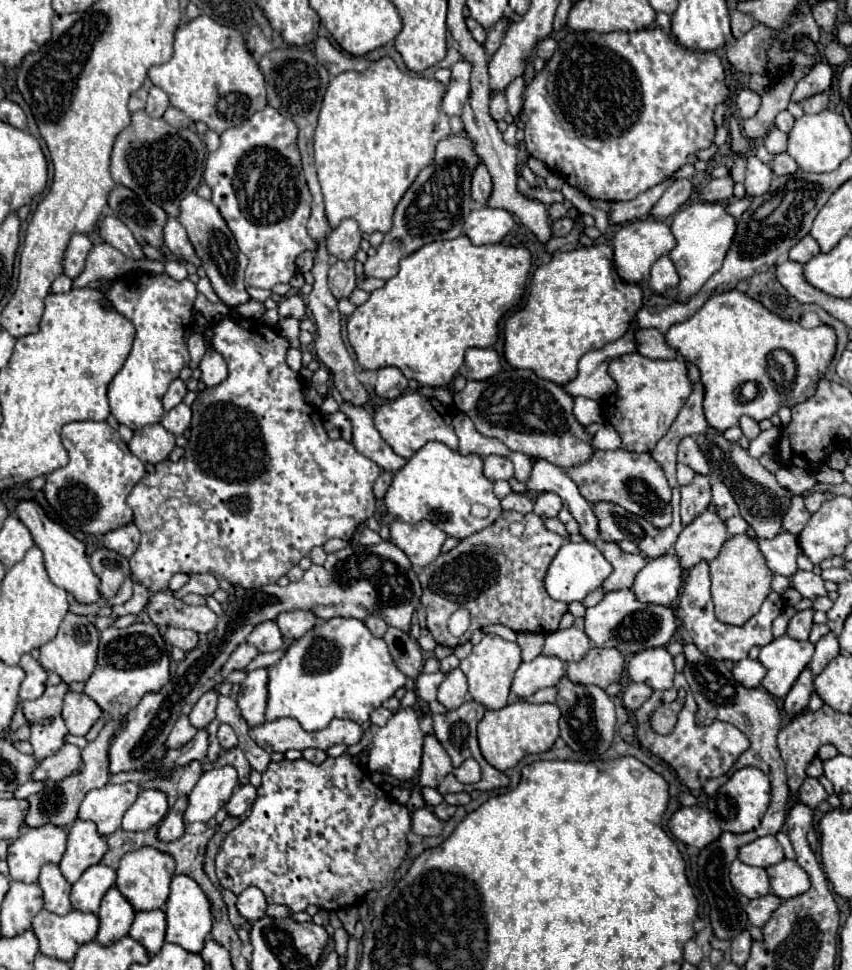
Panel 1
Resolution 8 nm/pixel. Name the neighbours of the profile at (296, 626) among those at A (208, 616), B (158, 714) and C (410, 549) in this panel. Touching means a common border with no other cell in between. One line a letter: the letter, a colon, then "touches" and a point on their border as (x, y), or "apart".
A: apart
B: touches (298, 609)
C: apart

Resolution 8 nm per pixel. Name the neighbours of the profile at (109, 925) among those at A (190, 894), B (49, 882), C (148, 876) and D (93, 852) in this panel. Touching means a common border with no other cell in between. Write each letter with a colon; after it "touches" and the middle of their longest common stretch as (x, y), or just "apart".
A: apart
B: apart
C: touches (125, 898)
D: apart

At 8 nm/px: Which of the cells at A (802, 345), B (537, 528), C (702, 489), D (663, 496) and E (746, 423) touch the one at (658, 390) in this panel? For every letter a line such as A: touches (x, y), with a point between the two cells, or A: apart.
A: touches (683, 358)
B: apart
C: apart
D: touches (634, 451)
E: apart

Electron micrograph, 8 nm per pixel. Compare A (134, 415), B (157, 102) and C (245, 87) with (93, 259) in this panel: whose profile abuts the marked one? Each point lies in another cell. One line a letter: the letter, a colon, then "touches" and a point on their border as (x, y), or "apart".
A: touches (138, 272)
B: apart
C: apart

